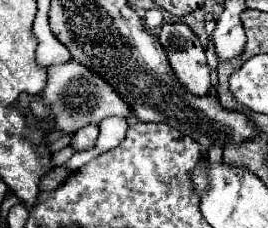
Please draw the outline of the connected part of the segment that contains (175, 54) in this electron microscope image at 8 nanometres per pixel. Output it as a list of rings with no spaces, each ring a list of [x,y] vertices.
[[[163,25],[159,43],[163,45],[179,83],[183,83],[183,87],[197,97],[211,95],[211,71],[205,59],[205,49],[195,33],[187,25]]]

